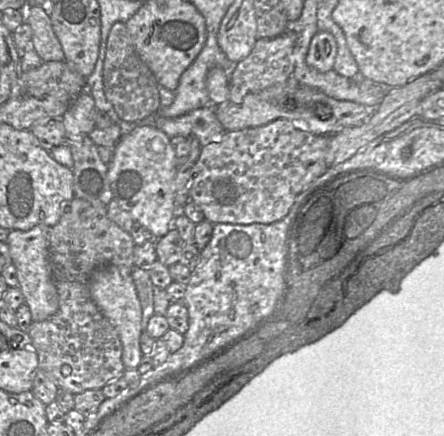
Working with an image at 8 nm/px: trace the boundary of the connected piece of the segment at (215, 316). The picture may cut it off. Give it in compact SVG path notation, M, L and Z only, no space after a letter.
M281 219L270 223L252 223L247 225L216 223L213 224L211 238L200 251L197 265L191 271L191 277L185 286L184 304L188 311L188 328L182 346L170 353L165 362L143 374L145 380L155 385L158 379L184 372L215 352L226 347L240 336L252 331L274 310L274 304L280 295L286 273L287 226L281 226Z

